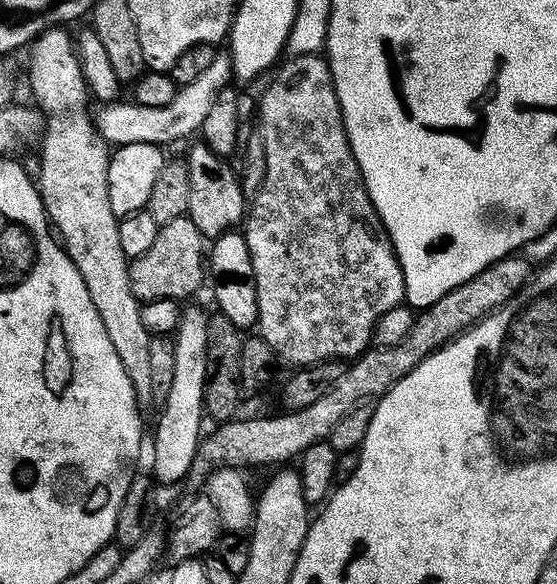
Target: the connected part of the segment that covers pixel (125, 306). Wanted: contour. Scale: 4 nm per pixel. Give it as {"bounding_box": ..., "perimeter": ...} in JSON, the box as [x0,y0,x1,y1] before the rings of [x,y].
{"bounding_box":[27,29,154,407],"perimeter":[[[66,29],[42,30],[27,49],[29,93],[37,100],[34,101],[36,108],[53,115],[43,129],[41,170],[35,173],[35,180],[52,228],[71,263],[79,267],[83,283],[87,283],[87,295],[91,295],[91,303],[95,303],[95,311],[99,311],[99,319],[103,319],[103,327],[107,327],[107,335],[123,362],[127,379],[131,379],[131,387],[135,387],[138,402],[148,407],[154,404],[150,366],[153,337],[143,327],[142,302],[137,300],[135,291],[131,291],[130,258],[123,251],[123,243],[119,243],[119,219],[115,211],[111,211],[111,198],[107,195],[111,149],[97,132],[90,114],[88,117],[84,113],[85,100],[90,100],[91,94],[77,58],[74,38]]]}

